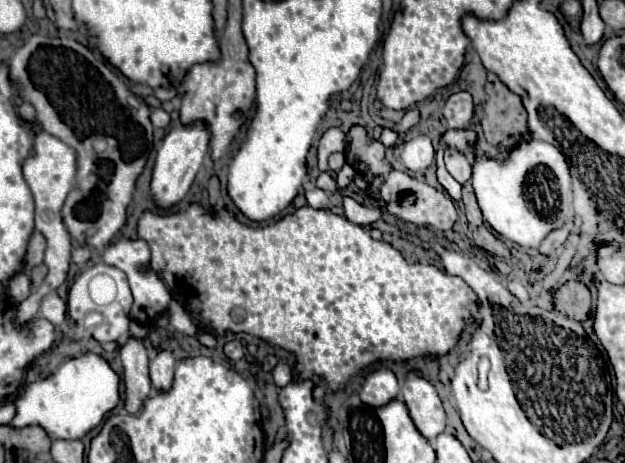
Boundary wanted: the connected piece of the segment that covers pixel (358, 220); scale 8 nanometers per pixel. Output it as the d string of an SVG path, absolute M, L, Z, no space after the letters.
M343 196L343 210L345 218L353 224L368 226L381 218L381 210L370 205L359 204L349 196Z

